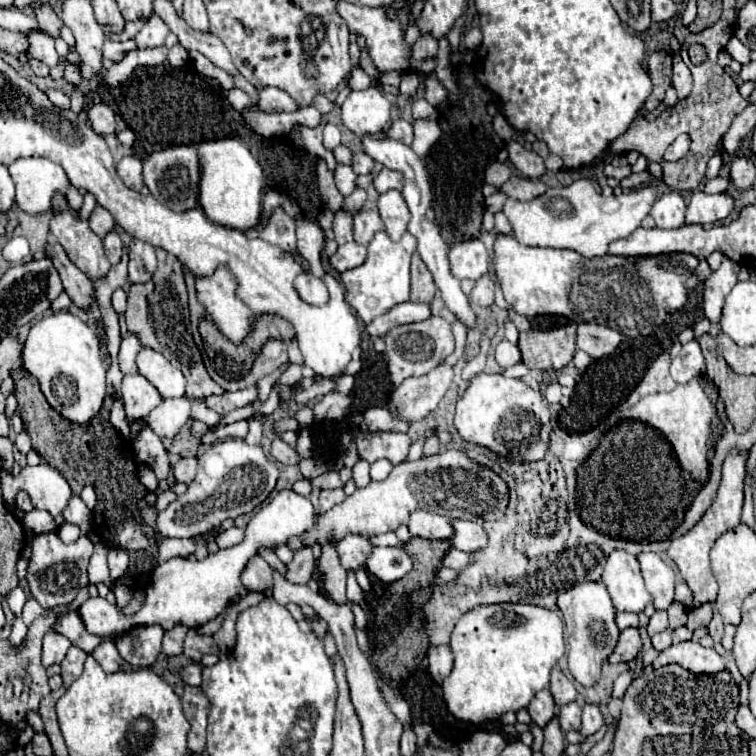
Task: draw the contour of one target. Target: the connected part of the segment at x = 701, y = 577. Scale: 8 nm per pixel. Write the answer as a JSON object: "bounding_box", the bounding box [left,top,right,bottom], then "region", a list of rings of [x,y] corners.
{"bounding_box":[667,451,747,605],"region":[[[731,451],[729,453],[729,457],[723,463],[721,485],[719,485],[717,497],[713,499],[711,507],[705,511],[703,519],[699,523],[695,523],[695,527],[691,527],[685,535],[673,539],[673,543],[667,549],[667,555],[675,561],[675,565],[679,567],[681,577],[691,587],[695,605],[717,599],[717,581],[711,573],[709,549],[713,547],[713,543],[717,541],[719,535],[723,535],[725,531],[729,531],[729,529],[733,529],[741,523],[741,507],[743,507],[743,495],[745,495],[745,473],[747,473],[745,465],[747,465],[747,451],[743,451],[743,453],[741,451]]]}

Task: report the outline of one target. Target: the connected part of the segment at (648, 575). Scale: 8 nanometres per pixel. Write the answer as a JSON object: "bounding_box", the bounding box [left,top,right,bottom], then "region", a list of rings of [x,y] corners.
{"bounding_box":[637,553,675,609],"region":[[[641,553],[637,555],[641,573],[645,579],[645,585],[649,593],[653,595],[655,609],[669,609],[669,605],[675,601],[675,573],[673,569],[661,561],[655,553]]]}

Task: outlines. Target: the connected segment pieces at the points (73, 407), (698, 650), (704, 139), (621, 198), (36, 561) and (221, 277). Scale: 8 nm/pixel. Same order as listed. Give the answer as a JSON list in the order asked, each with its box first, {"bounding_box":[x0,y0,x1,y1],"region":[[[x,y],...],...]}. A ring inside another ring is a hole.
[{"bounding_box":[23,311,105,425],"region":[[[55,311],[37,321],[23,347],[23,367],[39,381],[47,403],[59,411],[67,421],[85,425],[103,407],[105,391],[105,363],[99,351],[95,331],[69,311]]]},{"bounding_box":[653,641,725,673],"region":[[[683,641],[677,645],[671,645],[669,649],[661,651],[659,657],[653,661],[655,667],[657,665],[669,665],[669,663],[677,663],[681,667],[685,667],[691,673],[719,673],[725,669],[723,657],[715,651],[715,649],[707,649],[699,643],[693,641]]]},{"bounding_box":[611,7,749,191],"region":[[[723,7],[721,19],[715,25],[711,25],[711,29],[707,29],[707,31],[703,31],[699,35],[689,35],[689,39],[683,43],[683,61],[691,69],[691,75],[693,75],[693,91],[691,91],[691,95],[685,97],[685,99],[679,99],[675,107],[666,109],[655,121],[645,121],[643,115],[639,115],[631,123],[627,133],[613,141],[611,151],[613,153],[639,151],[649,161],[655,161],[655,163],[659,163],[663,167],[663,181],[671,189],[679,189],[679,191],[697,189],[699,183],[705,177],[707,161],[709,161],[709,157],[715,151],[715,143],[727,133],[727,129],[733,123],[735,115],[739,115],[739,111],[743,111],[743,107],[749,105],[749,101],[745,101],[739,95],[735,81],[717,63],[717,55],[719,55],[721,49],[725,49],[725,45],[727,45],[727,9]],[[689,43],[703,43],[705,45],[705,49],[707,49],[705,65],[699,65],[699,67],[691,65],[691,61],[687,57]],[[681,133],[687,133],[691,137],[691,149],[689,149],[689,153],[683,159],[679,159],[675,163],[669,163],[669,161],[663,159],[663,153],[675,141],[675,137],[681,135]]]},{"bounding_box":[503,179,657,259],"region":[[[577,179],[567,187],[551,187],[547,193],[531,201],[507,199],[503,213],[507,215],[513,227],[513,237],[519,243],[527,247],[573,249],[591,259],[607,255],[613,241],[631,235],[641,225],[641,219],[651,211],[657,193],[657,185],[651,183],[629,193],[603,197],[589,179]]]},{"bounding_box":[27,533,93,607],"region":[[[45,533],[45,535],[37,535],[31,541],[31,559],[29,559],[29,567],[27,567],[27,583],[31,589],[33,599],[41,605],[41,607],[61,607],[61,605],[69,605],[75,595],[79,593],[81,587],[89,585],[87,579],[87,563],[89,557],[93,553],[93,543],[81,535],[75,543],[65,545],[57,533]]]},{"bounding_box":[195,267,255,343],"region":[[[219,267],[215,275],[201,277],[195,285],[199,301],[207,309],[207,319],[211,319],[233,343],[241,343],[251,331],[255,313],[235,297],[233,275],[225,267]]]}]

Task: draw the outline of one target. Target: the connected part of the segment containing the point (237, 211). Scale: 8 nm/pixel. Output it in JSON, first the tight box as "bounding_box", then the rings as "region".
{"bounding_box":[197,139,265,231],"region":[[[219,139],[199,143],[197,153],[201,163],[199,205],[205,215],[213,223],[241,231],[255,227],[261,219],[265,179],[261,165],[253,156],[249,145],[241,139]]]}

